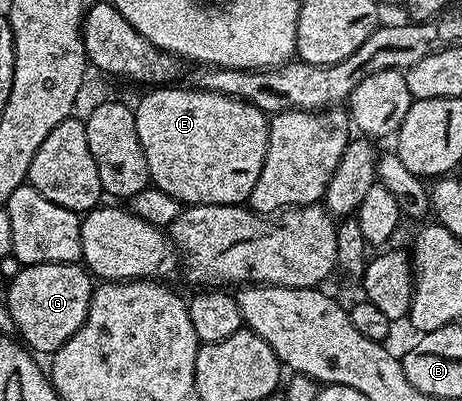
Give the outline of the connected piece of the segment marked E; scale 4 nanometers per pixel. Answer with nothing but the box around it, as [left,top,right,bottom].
[135,87,269,205]

